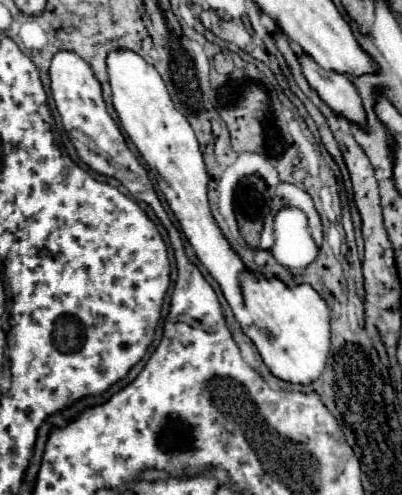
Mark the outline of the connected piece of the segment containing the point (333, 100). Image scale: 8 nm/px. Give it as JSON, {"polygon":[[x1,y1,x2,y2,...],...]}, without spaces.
{"polygon":[[304,50,296,52,296,58,300,60,300,68,308,80,308,84,320,94,320,98,336,112,348,118,350,122,356,122,364,126,366,114,362,108,362,100,350,82,348,76,332,70,322,70,312,56,308,56]]}

